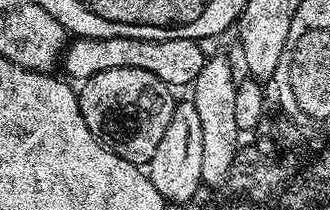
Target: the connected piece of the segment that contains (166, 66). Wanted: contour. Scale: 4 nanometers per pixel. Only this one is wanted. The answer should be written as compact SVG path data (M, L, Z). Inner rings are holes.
M82 36L73 39L64 49L62 69L64 68L65 73L63 72L63 75L73 81L83 82L89 80L94 74L102 74L102 70L133 68L146 70L169 86L177 86L176 84L188 86L198 78L206 59L206 52L200 48L203 47L197 41L186 38L170 38L169 40L98 38L95 40Z

